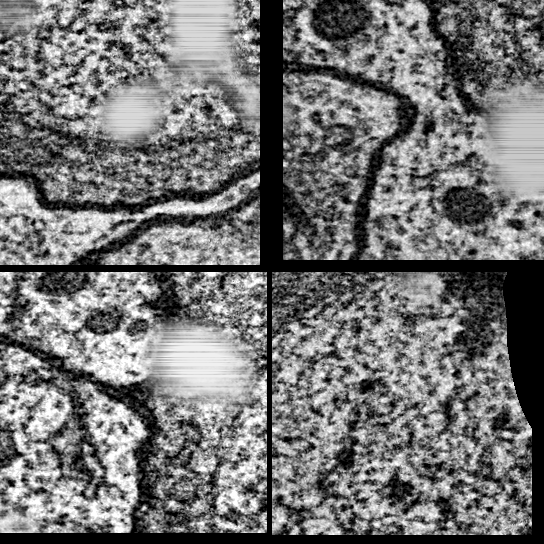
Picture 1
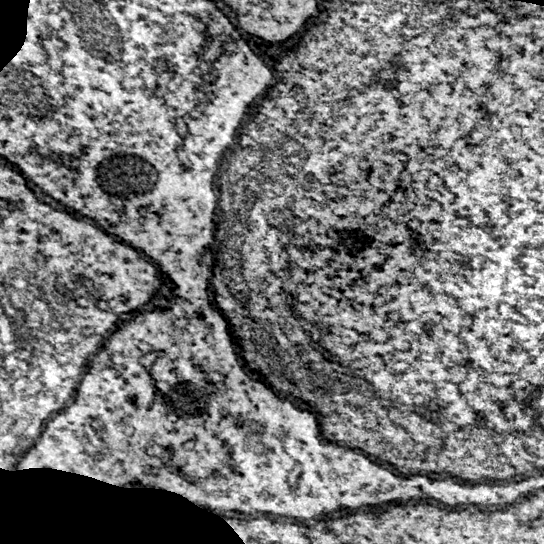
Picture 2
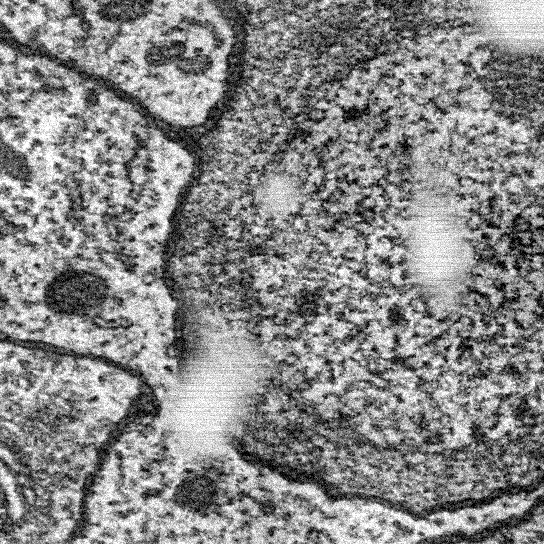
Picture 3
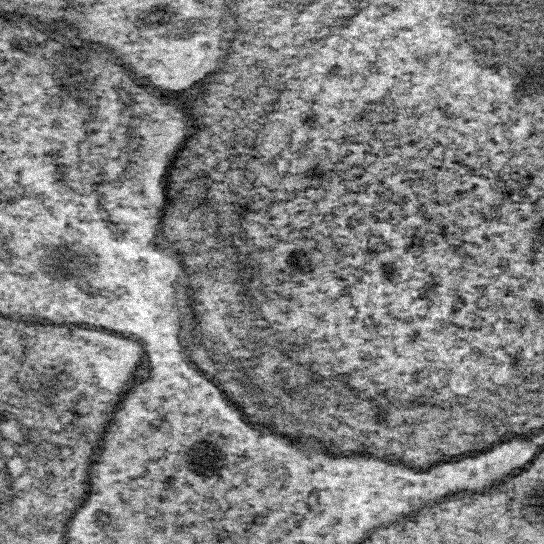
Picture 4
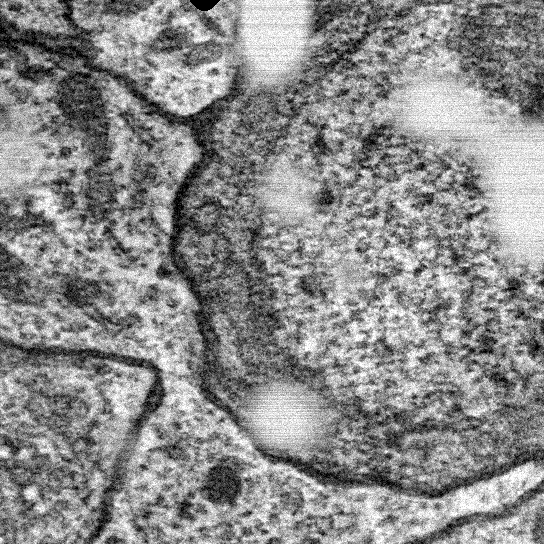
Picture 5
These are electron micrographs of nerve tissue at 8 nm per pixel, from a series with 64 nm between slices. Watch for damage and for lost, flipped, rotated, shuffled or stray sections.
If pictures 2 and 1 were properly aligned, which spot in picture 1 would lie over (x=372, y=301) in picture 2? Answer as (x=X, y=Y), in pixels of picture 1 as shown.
(x=49, y=58)

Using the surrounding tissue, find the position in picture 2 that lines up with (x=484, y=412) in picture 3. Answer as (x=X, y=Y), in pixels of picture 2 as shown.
(x=492, y=397)

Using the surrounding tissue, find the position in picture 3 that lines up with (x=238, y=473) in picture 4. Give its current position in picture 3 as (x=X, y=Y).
(x=237, y=511)

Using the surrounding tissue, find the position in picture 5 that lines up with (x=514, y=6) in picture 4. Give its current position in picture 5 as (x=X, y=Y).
(x=521, y=28)

